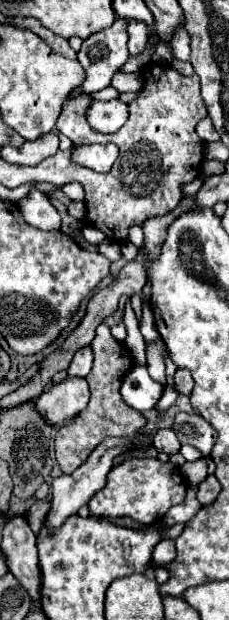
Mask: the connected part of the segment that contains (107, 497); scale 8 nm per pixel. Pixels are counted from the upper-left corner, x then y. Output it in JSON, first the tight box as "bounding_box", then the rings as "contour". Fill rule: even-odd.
{"bounding_box":[89,457,187,525],"contour":[[[133,457],[111,469],[105,489],[95,493],[95,497],[89,501],[89,511],[97,517],[131,517],[141,525],[153,525],[159,523],[173,505],[183,503],[185,495],[187,483],[173,463]]]}

